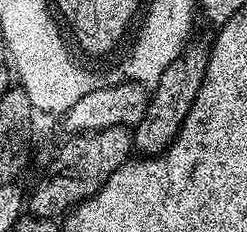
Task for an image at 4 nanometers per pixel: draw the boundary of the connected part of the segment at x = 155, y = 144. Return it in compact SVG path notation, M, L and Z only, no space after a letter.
M195 43L189 44L179 59L162 75L162 79L154 87L154 92L149 96L144 120L135 126L132 134L132 143L137 154L155 155L169 149L182 123L186 123L190 107L194 107L194 99L202 87L207 70L208 49Z

